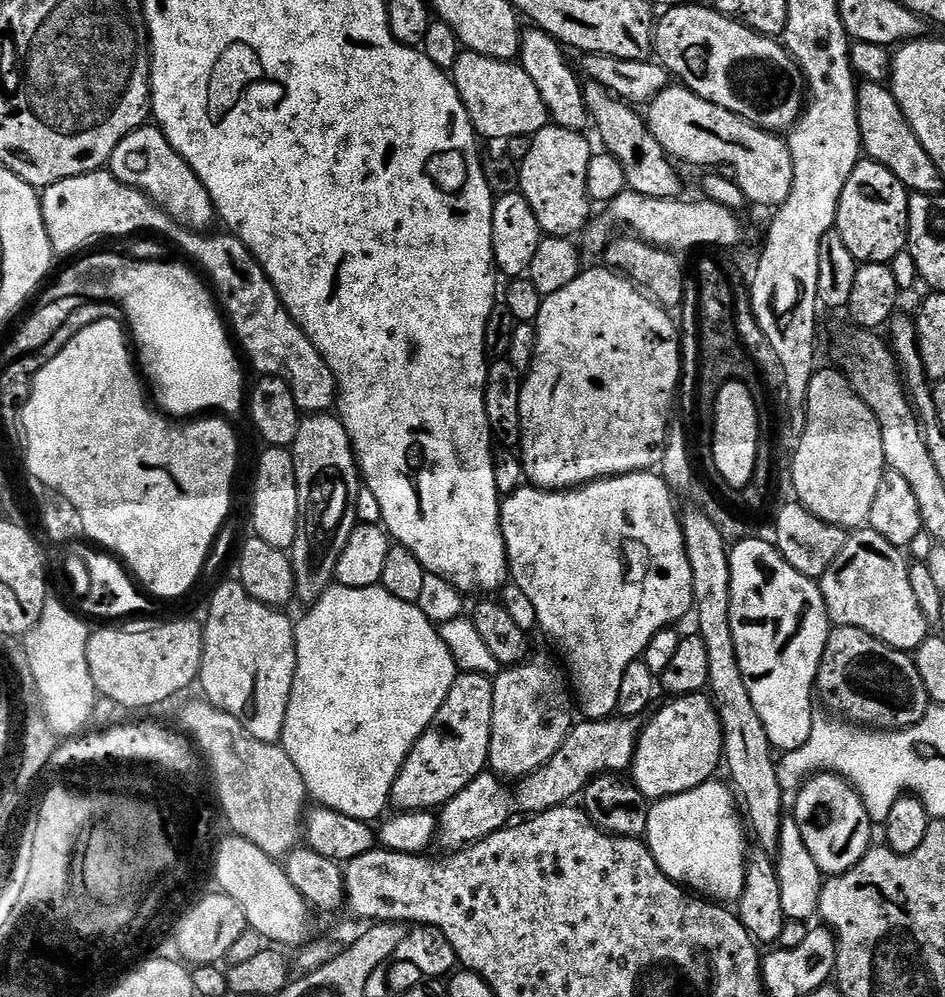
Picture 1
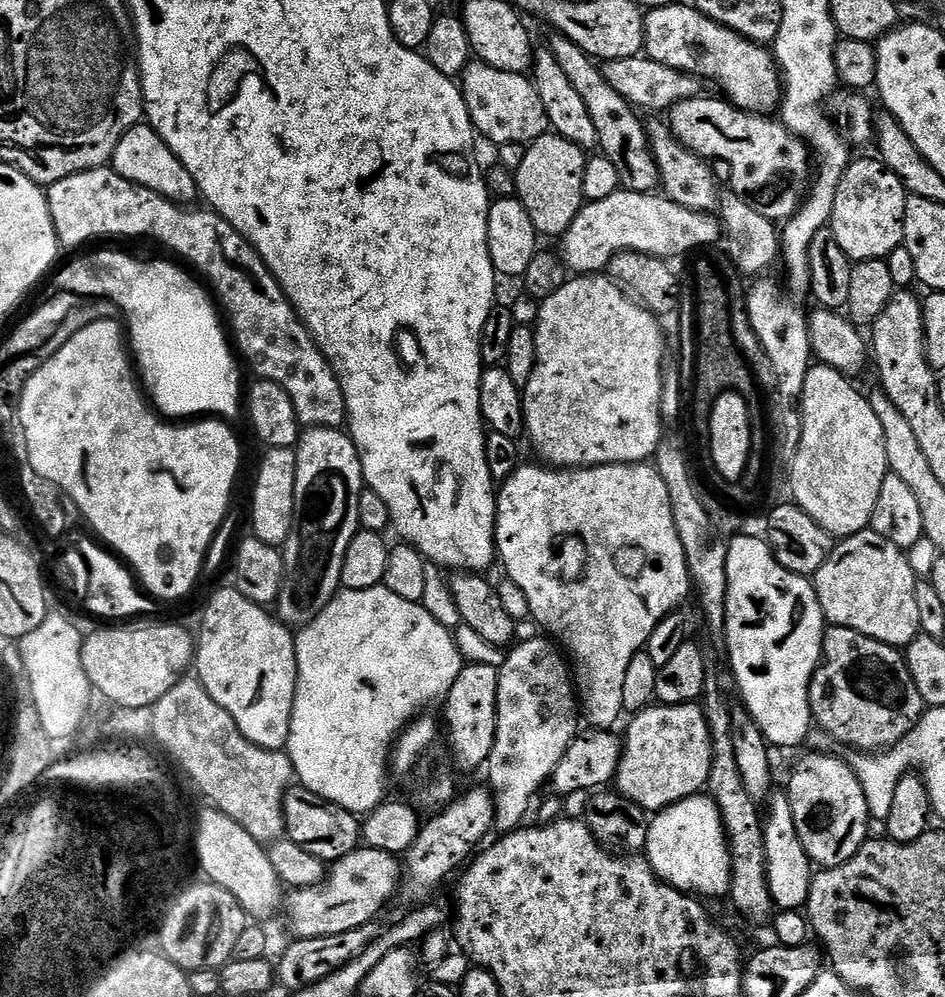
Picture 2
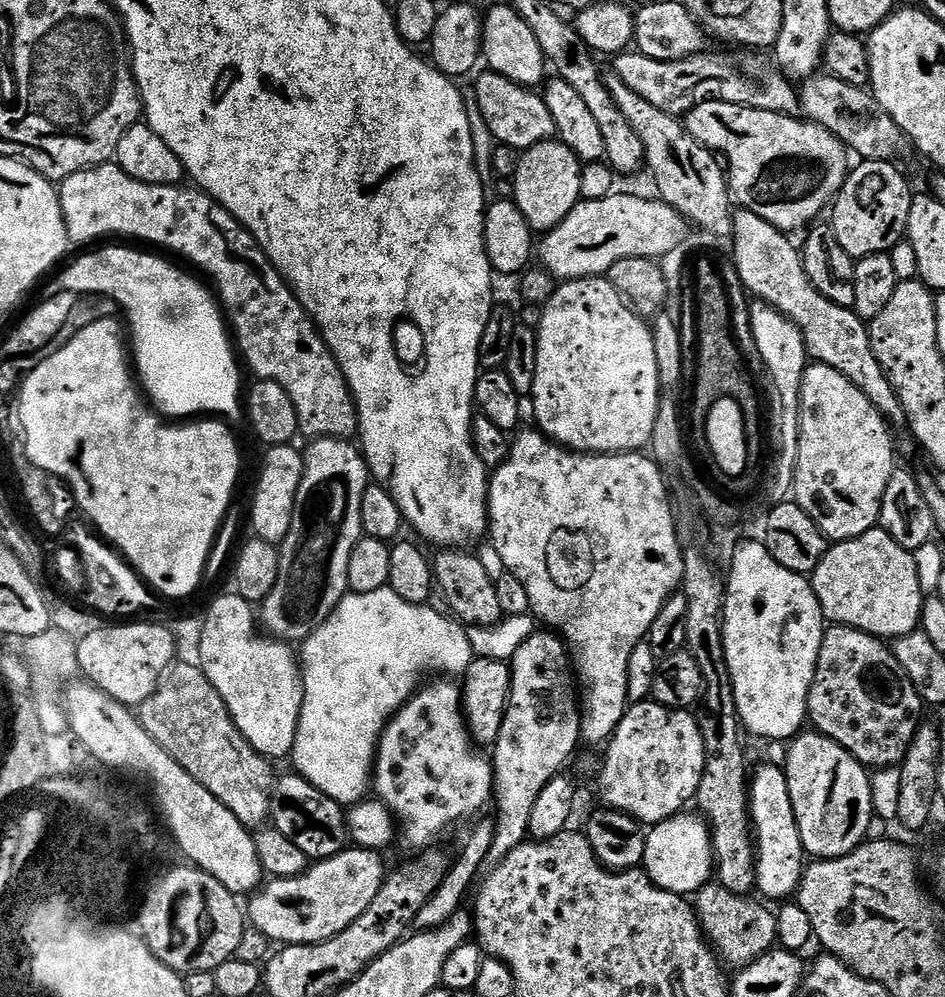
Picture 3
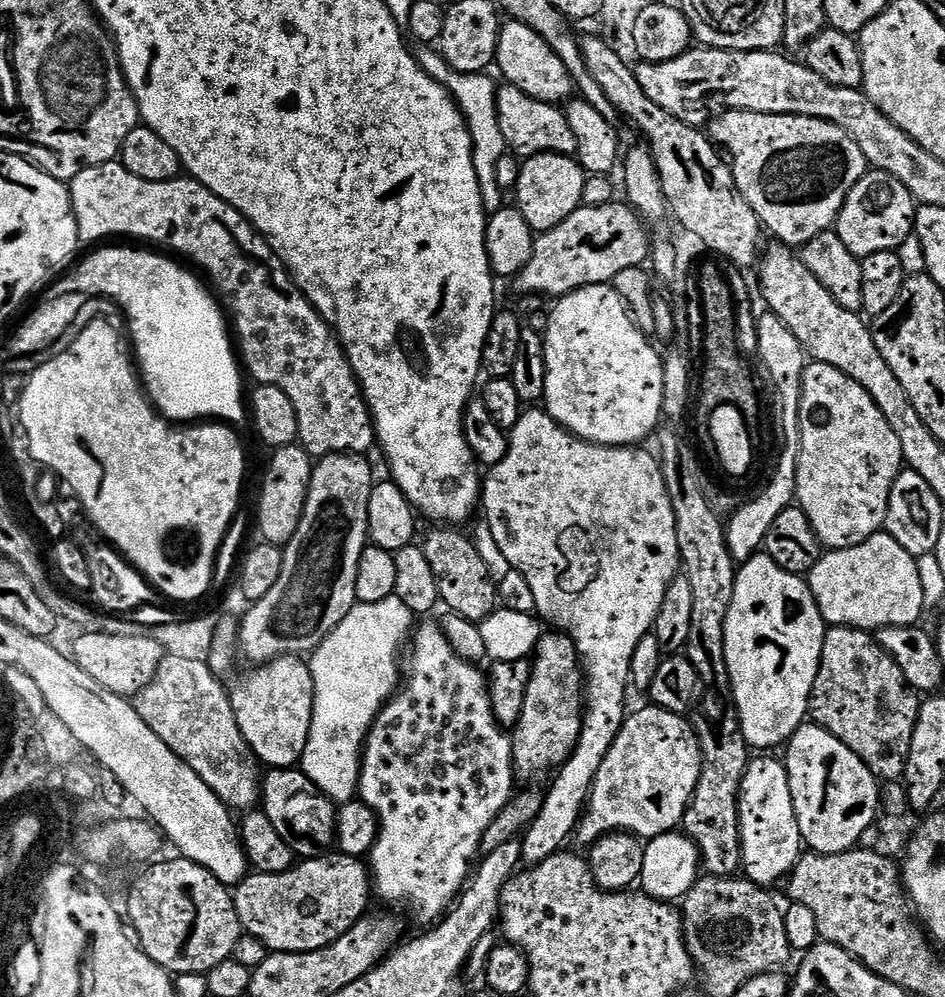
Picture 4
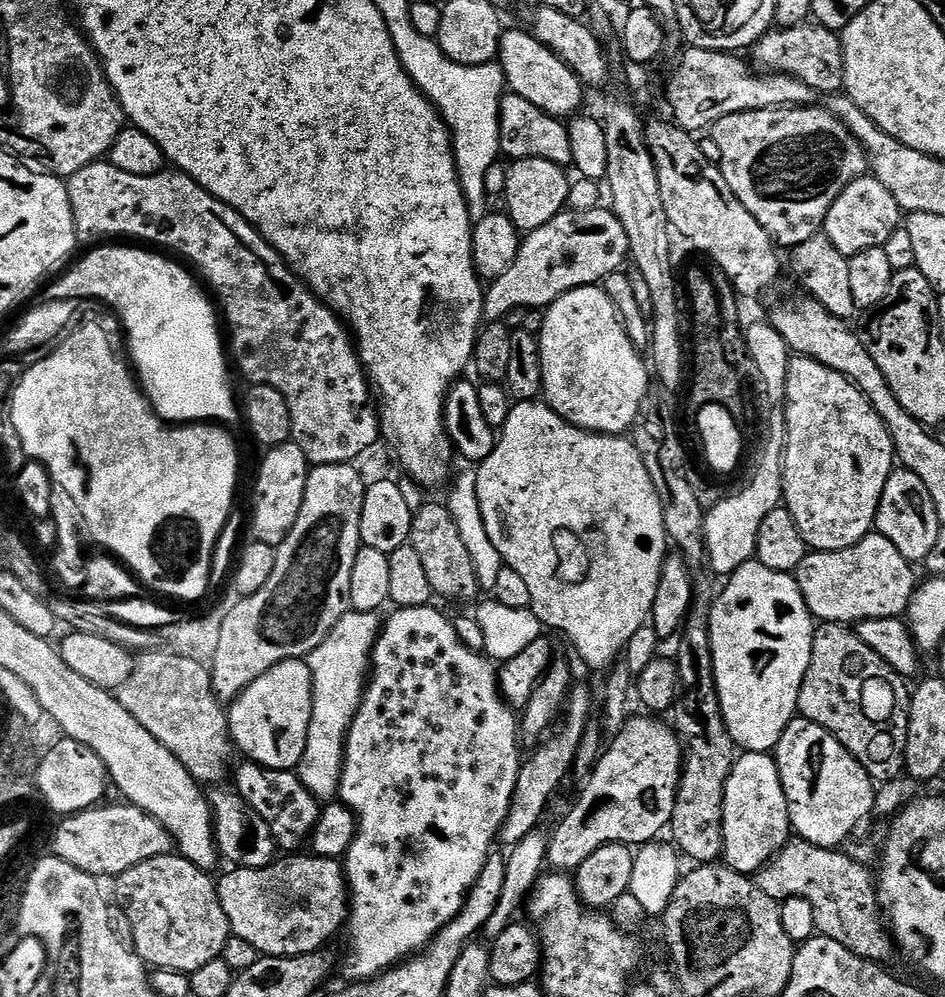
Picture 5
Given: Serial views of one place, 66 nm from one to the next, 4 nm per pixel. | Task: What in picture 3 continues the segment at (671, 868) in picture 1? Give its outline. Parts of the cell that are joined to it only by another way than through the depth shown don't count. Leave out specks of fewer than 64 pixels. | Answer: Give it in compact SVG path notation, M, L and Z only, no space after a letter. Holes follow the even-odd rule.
M688 815L671 816L647 833L642 863L643 871L656 885L667 892L677 892L682 897L699 892L714 876L713 841L709 825L699 815Z

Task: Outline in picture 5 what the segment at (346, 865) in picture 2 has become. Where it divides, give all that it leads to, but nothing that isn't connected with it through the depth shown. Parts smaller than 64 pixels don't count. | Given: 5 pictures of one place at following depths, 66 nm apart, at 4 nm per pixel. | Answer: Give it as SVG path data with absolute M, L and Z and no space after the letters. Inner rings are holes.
M288 854L283 858L277 859L275 862L266 865L264 868L237 868L233 867L232 872L228 872L224 877L219 877L218 891L220 893L220 901L222 902L222 910L226 910L226 918L231 935L248 942L259 954L265 956L305 956L311 952L321 951L325 946L324 943L335 934L336 931L345 927L350 911L350 893L348 890L348 882L344 875L344 865L339 859L330 856L317 856L315 854L307 854L308 856L300 856L304 854Z

